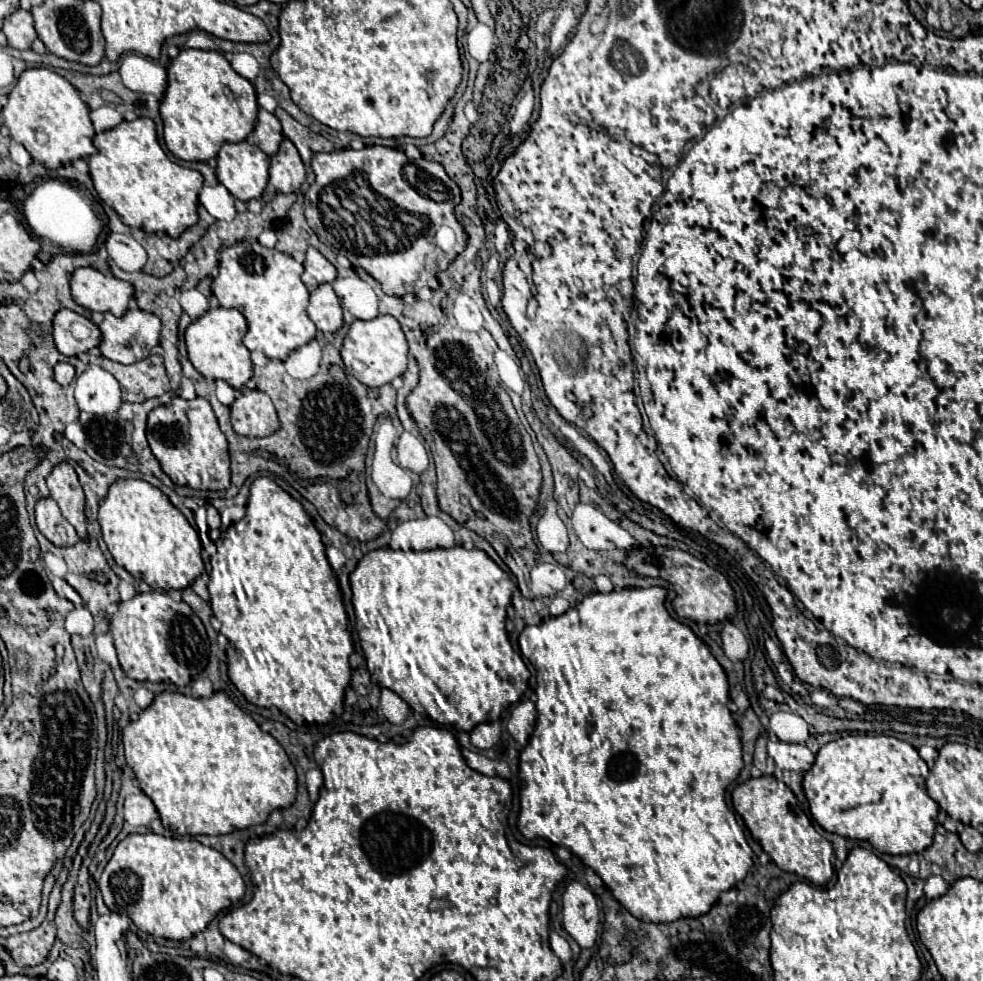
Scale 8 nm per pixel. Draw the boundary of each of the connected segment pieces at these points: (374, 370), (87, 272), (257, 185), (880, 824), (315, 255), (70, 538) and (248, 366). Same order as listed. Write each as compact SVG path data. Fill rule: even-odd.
M379 315L371 321L355 321L351 325L349 335L345 337L341 357L345 361L345 369L349 375L359 379L367 387L383 387L391 383L395 377L401 377L407 369L407 339L393 315Z
M79 267L71 277L71 293L73 299L85 309L99 313L109 311L115 317L123 317L135 289L131 283L113 275L103 275L93 267Z
M247 141L225 143L217 155L217 179L239 199L259 199L269 181L269 157Z
M847 735L823 745L813 767L803 775L803 791L809 801L811 817L829 833L869 841L879 853L911 855L931 845L939 805L929 797L925 779L929 769L917 749L891 735Z
M309 247L305 253L305 273L303 273L303 283L307 285L309 291L317 289L323 283L333 283L337 279L335 267L315 249Z
M51 497L41 499L41 503L37 503L35 521L39 531L57 547L69 547L79 541L73 525L61 515L61 509Z
M211 309L197 321L193 321L185 331L187 353L193 367L207 379L223 379L233 389L245 387L245 383L253 377L253 363L249 357L249 349L243 345L243 337L247 333L247 321L237 309Z

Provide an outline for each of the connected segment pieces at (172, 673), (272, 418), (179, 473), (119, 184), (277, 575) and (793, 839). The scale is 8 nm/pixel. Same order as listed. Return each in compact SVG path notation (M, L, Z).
M137 593L129 601L121 601L117 613L111 617L115 649L119 655L121 669L127 677L135 681L169 681L177 687L187 685L195 675L199 675L209 659L209 639L201 619L193 613L193 609L185 601L173 601L168 593Z
M245 389L239 399L231 405L231 423L235 433L245 437L267 437L279 431L275 407L263 391Z
M173 397L171 403L153 409L147 423L147 441L163 471L175 485L213 491L223 491L229 487L231 471L227 439L219 429L217 417L207 399L195 397L193 401L185 401L181 397Z
M139 117L135 121L123 121L115 129L95 135L93 143L97 147L97 155L89 157L93 185L99 197L125 225L147 233L163 231L171 239L177 239L185 229L199 221L197 197L203 187L203 175L173 163L165 155L151 119Z
M257 477L251 483L249 489L249 501L247 501L247 513L241 521L233 523L223 537L216 542L217 554L212 558L212 569L209 573L209 593L211 593L211 609L213 616L221 623L221 633L229 639L227 649L227 665L229 665L229 679L233 685L245 695L245 699L257 707L277 707L281 713L285 713L293 723L297 725L321 725L331 721L335 715L343 713L344 693L350 684L352 668L349 667L349 655L353 653L353 641L351 633L347 631L347 615L341 601L341 591L337 583L337 575L333 573L327 555L325 545L321 541L321 533L315 529L311 517L303 509L303 505L293 499L287 491L283 491L275 481L269 477Z
M775 777L749 779L733 791L733 807L743 817L753 839L761 843L763 851L777 863L779 869L795 873L815 886L824 886L834 874L835 853L831 843L821 837L811 819L801 809L793 791Z

